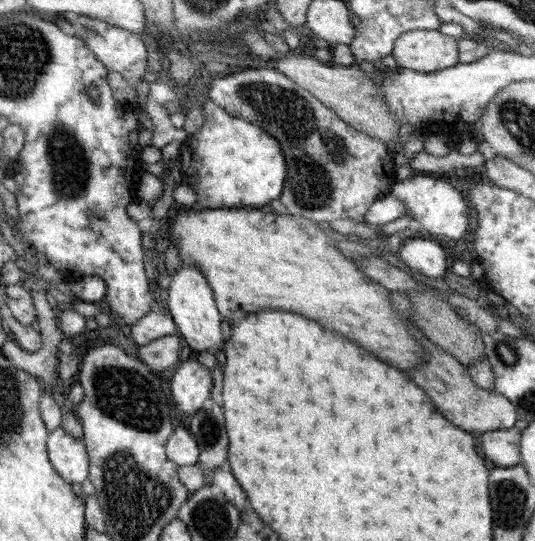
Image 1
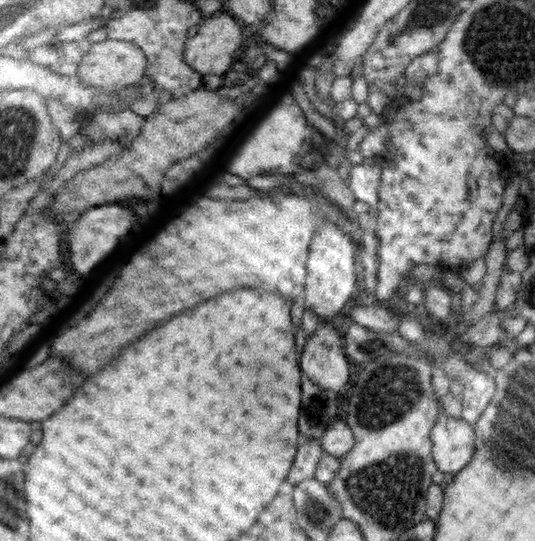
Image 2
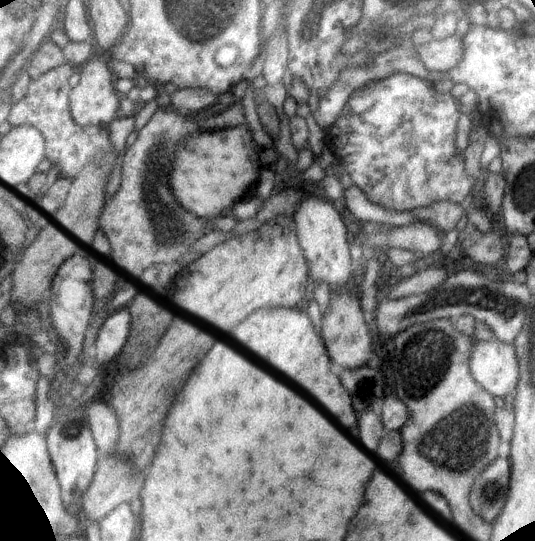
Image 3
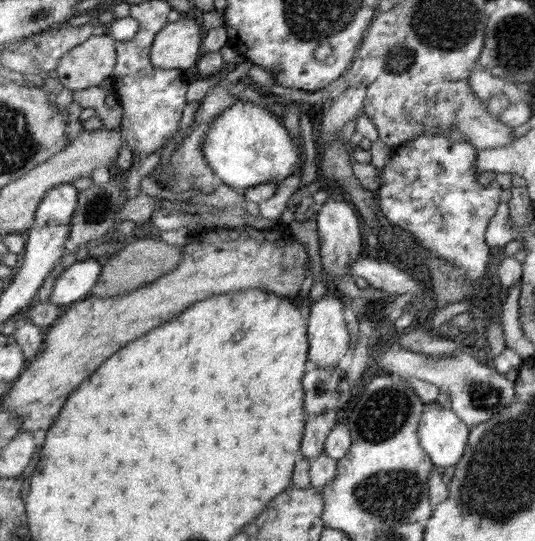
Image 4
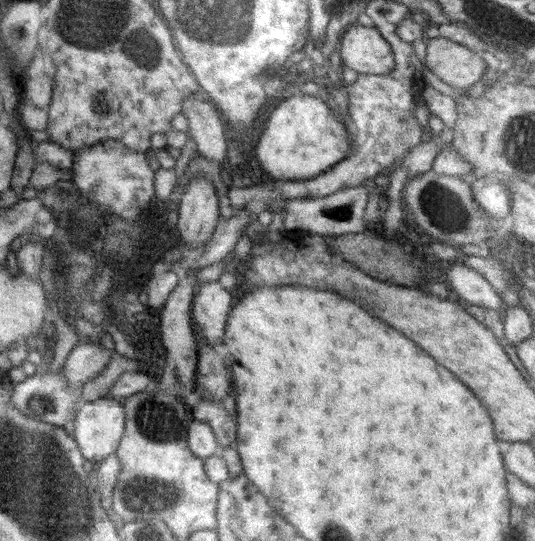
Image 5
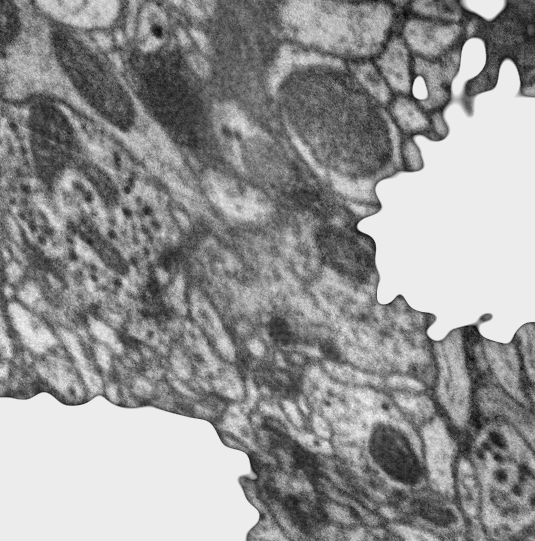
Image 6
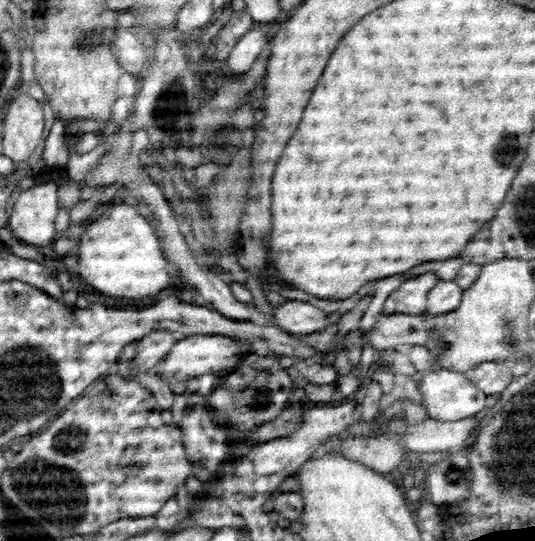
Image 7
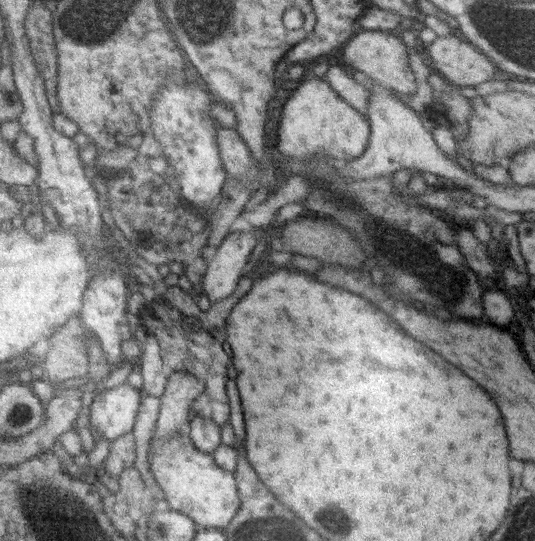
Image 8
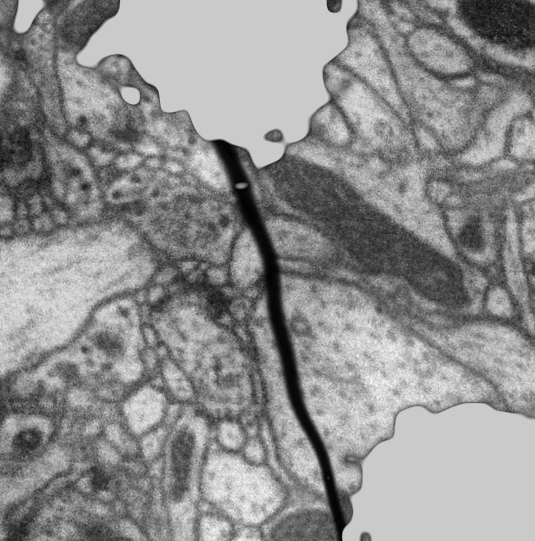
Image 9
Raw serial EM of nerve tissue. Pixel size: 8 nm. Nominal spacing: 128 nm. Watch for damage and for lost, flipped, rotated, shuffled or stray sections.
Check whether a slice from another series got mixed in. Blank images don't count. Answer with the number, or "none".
6

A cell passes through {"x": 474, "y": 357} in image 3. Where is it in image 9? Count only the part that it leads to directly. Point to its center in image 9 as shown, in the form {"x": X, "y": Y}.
{"x": 142, "y": 412}

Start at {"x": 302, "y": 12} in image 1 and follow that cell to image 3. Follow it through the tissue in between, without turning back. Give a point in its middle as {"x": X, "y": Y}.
{"x": 105, "y": 10}

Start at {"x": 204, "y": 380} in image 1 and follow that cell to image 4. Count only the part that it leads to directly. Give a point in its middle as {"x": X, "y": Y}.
{"x": 329, "y": 338}

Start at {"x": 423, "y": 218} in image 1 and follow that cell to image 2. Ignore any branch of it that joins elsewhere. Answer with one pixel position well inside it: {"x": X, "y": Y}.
{"x": 93, "y": 238}

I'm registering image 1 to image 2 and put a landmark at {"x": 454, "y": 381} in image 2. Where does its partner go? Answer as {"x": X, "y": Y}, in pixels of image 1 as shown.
{"x": 72, "y": 388}

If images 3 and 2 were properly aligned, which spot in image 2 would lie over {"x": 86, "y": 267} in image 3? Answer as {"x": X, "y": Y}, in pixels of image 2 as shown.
{"x": 108, "y": 222}

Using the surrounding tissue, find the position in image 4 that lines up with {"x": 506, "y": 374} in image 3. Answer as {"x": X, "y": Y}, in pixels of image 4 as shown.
{"x": 458, "y": 454}

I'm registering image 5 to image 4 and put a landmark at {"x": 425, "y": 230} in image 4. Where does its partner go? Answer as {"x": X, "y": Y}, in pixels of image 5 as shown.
{"x": 109, "y": 230}

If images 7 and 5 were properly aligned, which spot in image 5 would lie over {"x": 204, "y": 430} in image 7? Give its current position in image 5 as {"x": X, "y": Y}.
{"x": 125, "y": 174}

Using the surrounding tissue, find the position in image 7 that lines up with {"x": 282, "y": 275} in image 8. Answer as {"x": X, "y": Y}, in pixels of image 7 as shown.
{"x": 269, "y": 255}

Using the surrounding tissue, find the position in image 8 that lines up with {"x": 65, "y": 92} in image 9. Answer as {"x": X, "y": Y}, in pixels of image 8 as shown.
{"x": 65, "y": 81}

